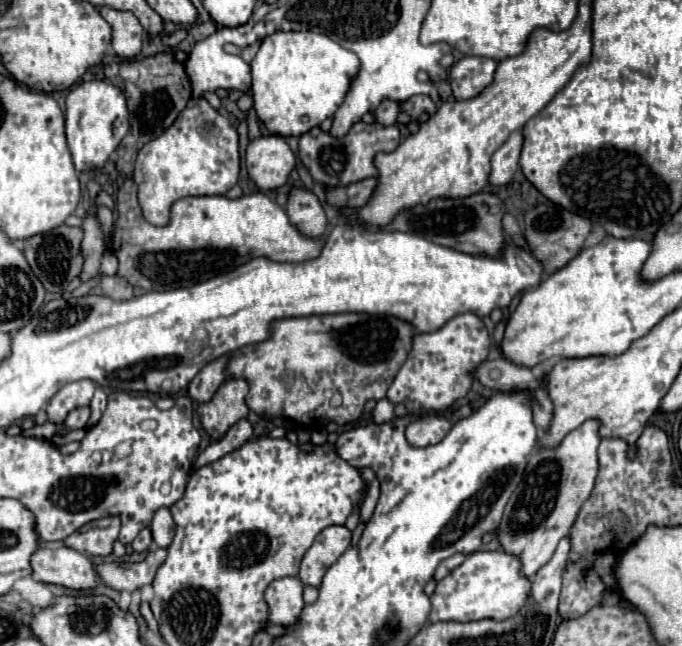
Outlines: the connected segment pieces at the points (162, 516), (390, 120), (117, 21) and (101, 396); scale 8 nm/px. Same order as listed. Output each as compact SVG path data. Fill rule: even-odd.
M160 508L152 522L150 522L150 530L152 530L152 538L156 542L156 546L160 548L168 548L172 542L172 534L174 534L174 522L172 522L172 514L168 508Z
M392 100L382 102L382 104L374 110L376 122L382 124L382 126L392 126L392 124L396 124L398 112L400 112L400 104L398 104L398 102L392 102Z
M100 8L102 18L112 26L112 48L120 58L134 58L142 48L144 30L132 12Z
M100 386L96 388L96 394L90 402L90 410L92 410L92 414L90 414L90 420L88 420L88 428L92 428L100 420L102 412L106 410L106 392Z

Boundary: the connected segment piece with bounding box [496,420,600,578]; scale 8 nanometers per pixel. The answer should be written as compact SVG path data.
M586 420L572 430L558 448L540 448L528 456L524 478L508 500L502 522L496 530L500 548L520 558L520 574L524 574L524 578L534 576L552 558L558 542L570 534L578 510L592 494L598 476L598 444L598 422Z

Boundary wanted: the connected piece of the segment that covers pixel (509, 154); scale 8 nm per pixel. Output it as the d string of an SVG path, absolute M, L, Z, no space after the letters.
M518 130L492 154L492 170L488 176L488 182L492 186L504 186L512 180L518 168L520 152L522 152L522 132Z

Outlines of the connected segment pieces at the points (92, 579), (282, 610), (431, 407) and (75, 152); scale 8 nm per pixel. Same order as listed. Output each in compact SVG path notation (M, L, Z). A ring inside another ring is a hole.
M40 546L36 554L32 554L32 578L74 590L88 590L98 584L98 576L90 558L68 546Z
M286 576L270 582L268 590L264 592L264 600L268 604L268 620L272 624L290 626L296 622L300 610L304 608L302 588L304 584L296 576Z
M466 312L448 320L432 334L416 334L408 360L388 388L388 400L406 404L410 412L440 412L466 396L474 368L488 356L490 336L476 314Z
M92 80L74 86L66 96L66 138L76 170L102 168L108 156L118 148L129 131L126 98L118 86L108 80Z

